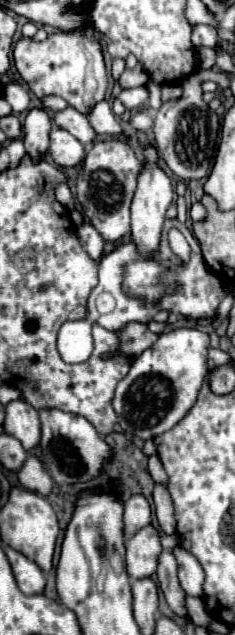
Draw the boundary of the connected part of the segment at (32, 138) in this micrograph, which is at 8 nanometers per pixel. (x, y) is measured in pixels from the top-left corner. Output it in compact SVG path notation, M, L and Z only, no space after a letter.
M35 107L27 113L23 123L23 141L25 149L33 159L41 159L49 149L49 131L51 131L51 117L47 109Z

